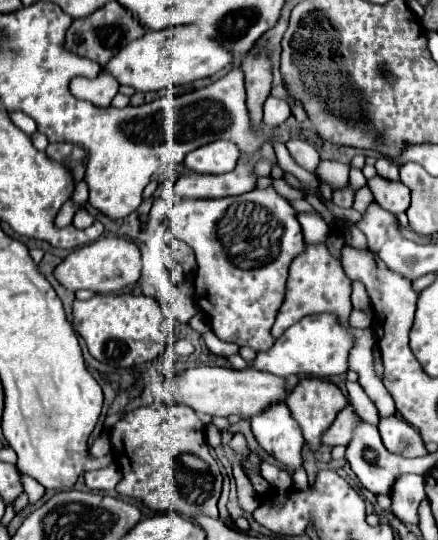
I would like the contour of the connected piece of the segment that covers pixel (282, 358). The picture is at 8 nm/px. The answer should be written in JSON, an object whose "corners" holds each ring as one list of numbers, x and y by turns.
{"corners":[[310,314,304,316,300,322,296,322,294,326,290,326,268,352,260,352,252,368,282,378,286,378,288,374,330,378,334,374,342,374,348,370,346,358,350,348,352,348,352,338,348,336,346,328,338,322,334,314]]}

